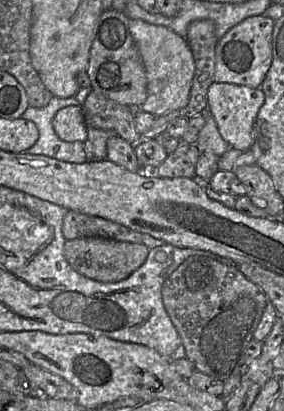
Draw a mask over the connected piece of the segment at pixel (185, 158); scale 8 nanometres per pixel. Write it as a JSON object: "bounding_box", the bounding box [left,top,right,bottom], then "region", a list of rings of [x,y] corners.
{"bounding_box":[154,142,201,178],"region":[[[181,142],[177,149],[168,154],[165,161],[154,174],[159,178],[191,178],[196,177],[196,164],[201,151],[195,144]]]}

